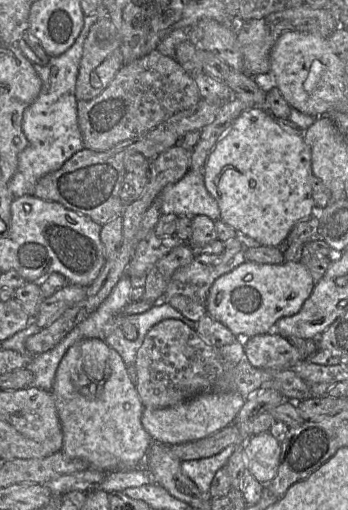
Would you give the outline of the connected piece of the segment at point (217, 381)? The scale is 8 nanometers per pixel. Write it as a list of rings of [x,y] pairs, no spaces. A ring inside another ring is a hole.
[[[166,319],[153,326],[135,359],[136,390],[144,407],[168,408],[204,393],[237,392],[245,399],[259,389],[276,390],[289,401],[311,398],[306,382],[292,370],[260,369],[243,358],[238,364],[224,360],[219,348],[210,345],[184,322]]]

